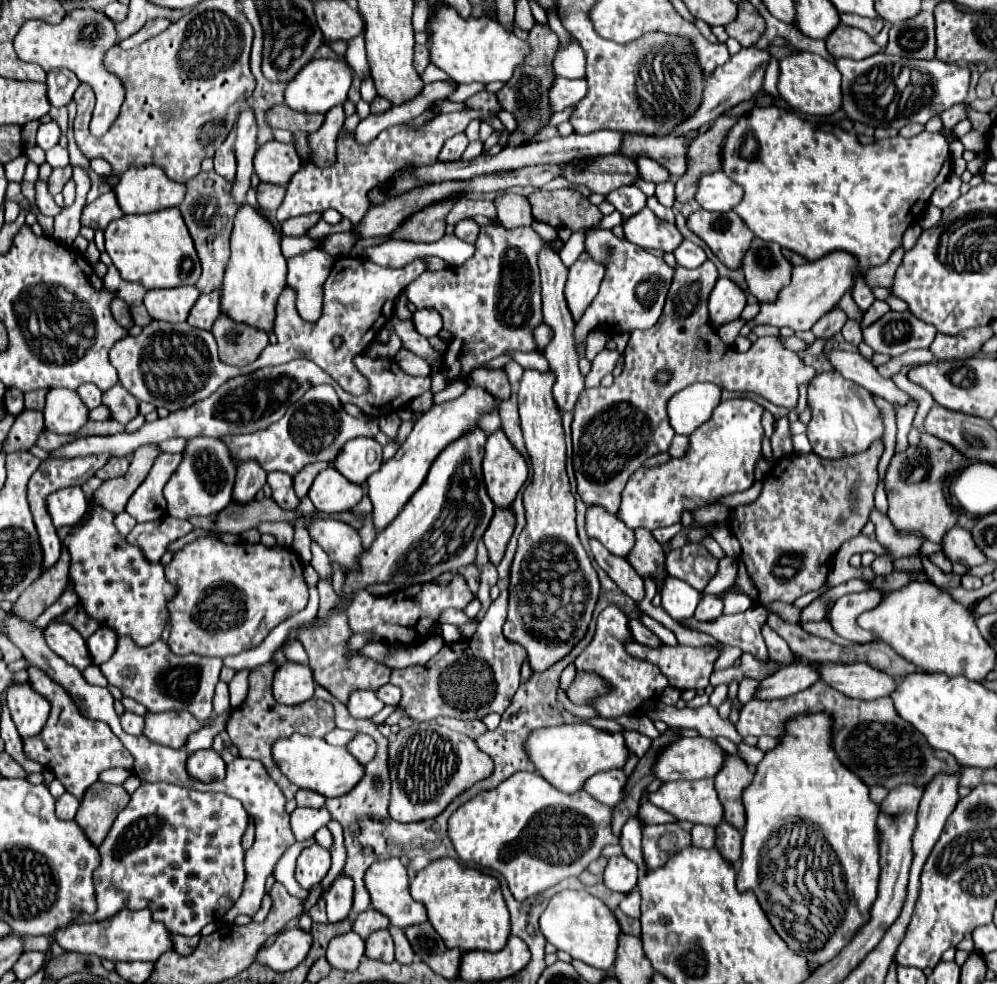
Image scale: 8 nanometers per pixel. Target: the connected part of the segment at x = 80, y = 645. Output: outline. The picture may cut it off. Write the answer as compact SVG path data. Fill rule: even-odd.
M51 619L51 623L43 629L43 637L53 653L57 653L79 671L91 665L85 639L69 623L59 623L57 619Z

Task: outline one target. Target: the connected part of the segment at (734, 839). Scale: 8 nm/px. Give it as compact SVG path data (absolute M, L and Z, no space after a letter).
M727 821L719 823L715 827L715 833L717 833L717 839L715 839L715 849L721 853L721 857L725 861L729 861L731 865L735 865L741 857L741 833L731 827Z

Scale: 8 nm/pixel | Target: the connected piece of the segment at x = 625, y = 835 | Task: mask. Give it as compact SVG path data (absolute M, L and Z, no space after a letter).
M633 817L625 823L623 831L621 831L621 847L625 851L625 857L631 859L633 863L637 863L639 867L639 873L645 875L649 869L643 861L643 851L641 851L641 827L639 827L639 821Z

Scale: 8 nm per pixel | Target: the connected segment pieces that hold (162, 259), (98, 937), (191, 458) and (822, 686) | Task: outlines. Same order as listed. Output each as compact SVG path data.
M177 207L147 215L123 215L105 229L105 249L125 281L141 283L145 289L195 285L201 275L199 257Z
M121 911L113 919L101 923L81 923L77 927L65 927L55 933L55 943L65 951L97 955L101 959L117 961L151 961L155 963L165 951L173 949L169 939L169 931L161 927L161 923L153 923L151 911Z
M189 439L185 453L185 463L173 473L173 479L165 485L165 499L167 499L167 511L169 515L177 519L189 519L189 517L209 517L217 515L231 503L231 491L233 491L233 479L235 479L235 467L229 459L229 453L225 451L225 445L221 439Z
M817 681L813 687L785 697L785 699L771 699L761 701L753 699L747 705L741 707L741 715L737 721L739 735L771 735L771 737L783 737L785 725L789 719L797 715L809 715L827 711L833 717L833 735L831 735L831 747L837 753L837 759L853 771L867 787L881 785L885 789L895 789L903 783L927 787L933 777L939 773L959 773L957 761L945 753L945 751L933 751L925 739L909 725L905 723L897 711L891 699L877 699L877 701L861 701L851 699L835 691L823 681Z

